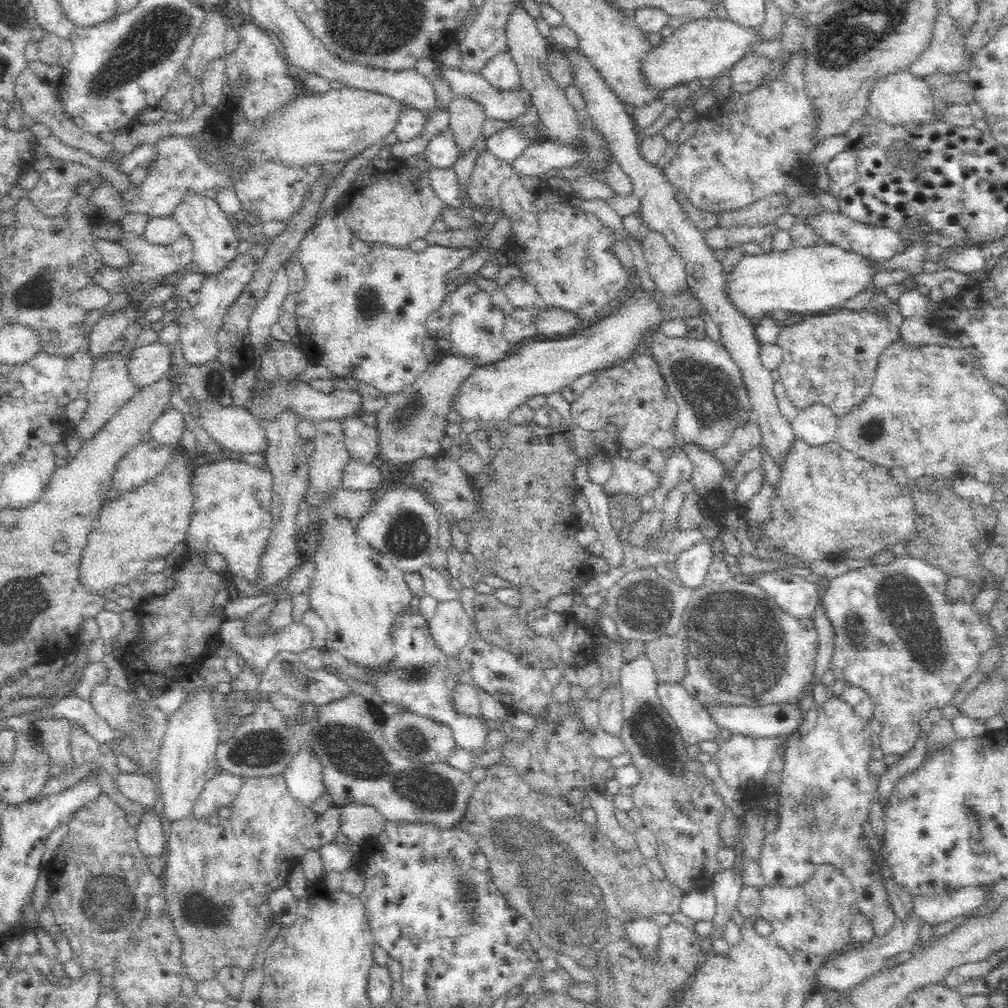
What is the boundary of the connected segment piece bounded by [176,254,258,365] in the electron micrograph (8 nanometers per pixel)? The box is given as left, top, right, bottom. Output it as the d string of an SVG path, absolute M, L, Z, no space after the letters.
M238 255L216 274L207 275L199 290L199 300L195 306L177 313L179 321L179 339L183 356L190 365L204 365L218 361L219 348L216 343L216 334L221 325L227 308L240 296L245 284L257 269L250 255Z

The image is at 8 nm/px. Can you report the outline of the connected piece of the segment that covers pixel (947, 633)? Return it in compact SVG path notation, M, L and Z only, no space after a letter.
M909 554L896 556L888 564L862 566L862 568L854 568L848 572L842 572L834 578L830 578L827 582L825 596L822 599L827 607L832 625L836 631L835 652L829 662L829 668L834 672L837 679L846 683L852 683L862 687L868 691L873 702L873 718L876 722L880 722L881 730L879 733L879 745L884 755L891 755L895 758L904 758L915 745L915 741L920 732L918 722L926 715L936 713L940 708L951 702L953 694L958 690L958 685L965 682L971 675L977 671L982 653L989 648L989 644L993 639L994 633L989 628L989 614L976 614L970 605L960 601L953 606L946 607L944 605L944 583L947 576L936 567L929 566L925 562L912 558Z

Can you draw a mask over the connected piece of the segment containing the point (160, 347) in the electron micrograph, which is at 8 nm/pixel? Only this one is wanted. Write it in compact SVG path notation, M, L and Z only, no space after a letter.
M162 339L140 346L131 352L127 370L130 379L137 386L155 381L163 372L172 368L172 349L175 345Z

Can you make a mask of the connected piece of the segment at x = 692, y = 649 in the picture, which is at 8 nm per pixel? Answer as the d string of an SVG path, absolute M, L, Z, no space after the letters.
M718 557L710 565L704 582L698 588L692 589L690 602L681 612L681 623L678 628L679 633L685 639L687 658L685 673L680 680L681 685L710 709L714 709L717 705L756 706L797 700L800 696L804 696L805 693L810 691L810 684L814 681L814 674L816 674L816 656L818 656L819 640L813 615L797 617L784 611L776 602L765 596L765 593L755 583L752 581L738 581L734 575L735 570L730 559L728 557Z

